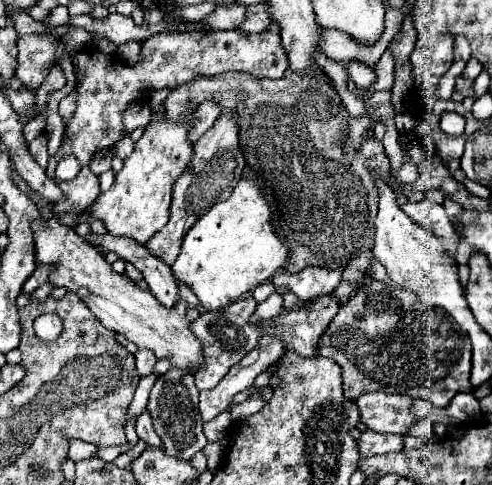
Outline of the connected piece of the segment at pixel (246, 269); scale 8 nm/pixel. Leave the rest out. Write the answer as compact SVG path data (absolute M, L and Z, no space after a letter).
M240 179L230 199L216 203L186 233L180 255L172 265L172 273L178 281L186 283L192 289L192 293L198 297L200 305L206 311L218 311L228 307L248 291L254 291L258 285L262 285L270 277L274 277L274 273L286 265L286 259L288 259L288 247L276 237L270 225L270 207L266 199L260 195L258 187L250 179Z

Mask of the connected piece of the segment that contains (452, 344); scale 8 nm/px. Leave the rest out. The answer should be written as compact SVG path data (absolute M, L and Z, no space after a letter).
M380 281L362 287L340 307L318 343L318 355L342 367L344 397L352 403L368 391L390 391L426 399L434 407L448 407L456 393L470 387L472 347L468 335L446 317L434 321L432 311L414 295Z

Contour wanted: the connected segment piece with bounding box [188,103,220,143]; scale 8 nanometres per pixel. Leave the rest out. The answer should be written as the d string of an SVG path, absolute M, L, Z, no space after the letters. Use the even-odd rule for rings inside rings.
M202 103L202 107L198 107L198 111L194 111L192 129L188 131L190 143L198 141L214 125L214 121L218 117L220 117L220 107L216 103Z

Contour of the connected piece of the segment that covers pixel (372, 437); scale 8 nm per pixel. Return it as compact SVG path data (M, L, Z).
M364 431L356 443L360 457L384 455L402 449L402 435L382 435L376 431Z

